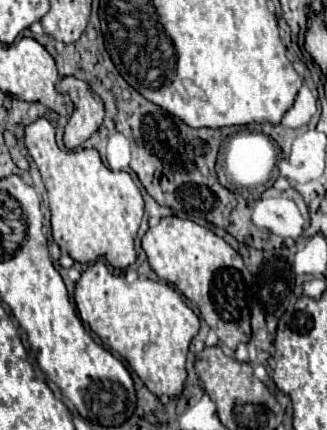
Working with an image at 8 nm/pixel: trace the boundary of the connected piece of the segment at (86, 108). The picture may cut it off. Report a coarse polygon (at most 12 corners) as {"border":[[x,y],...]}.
{"border":[[74,76],[56,84],[74,102],[64,146],[76,148],[98,132],[104,104]]}

